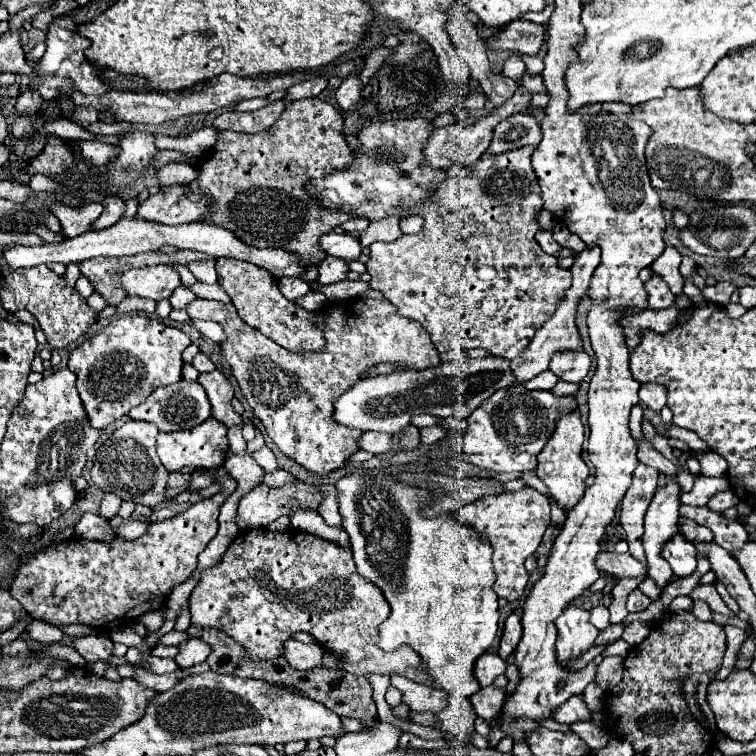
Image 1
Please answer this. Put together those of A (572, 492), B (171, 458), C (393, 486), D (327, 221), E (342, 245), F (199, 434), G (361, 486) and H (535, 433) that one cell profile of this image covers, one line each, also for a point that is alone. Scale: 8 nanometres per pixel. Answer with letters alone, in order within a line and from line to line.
A
B F
C G
D
E
H

